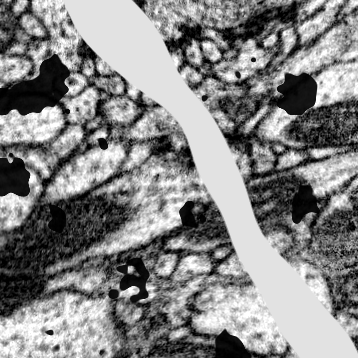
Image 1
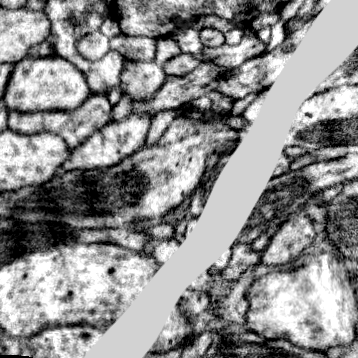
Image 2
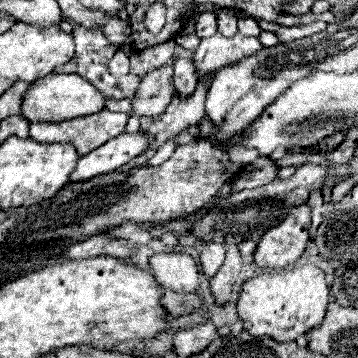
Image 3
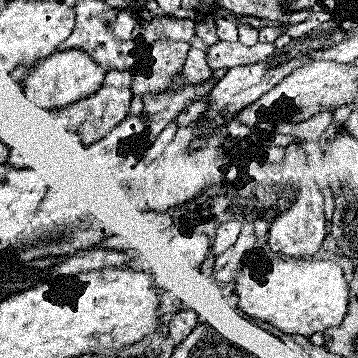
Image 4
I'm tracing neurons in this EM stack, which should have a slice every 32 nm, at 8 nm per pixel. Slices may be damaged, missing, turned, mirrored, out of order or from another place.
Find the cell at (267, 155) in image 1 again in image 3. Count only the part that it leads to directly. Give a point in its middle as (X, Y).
(261, 173)

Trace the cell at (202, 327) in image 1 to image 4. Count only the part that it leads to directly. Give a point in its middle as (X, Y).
(298, 298)

